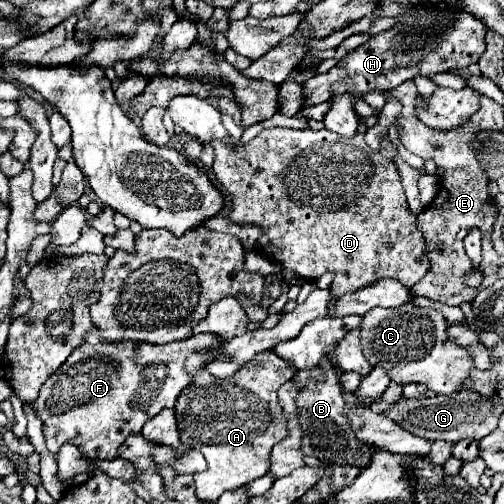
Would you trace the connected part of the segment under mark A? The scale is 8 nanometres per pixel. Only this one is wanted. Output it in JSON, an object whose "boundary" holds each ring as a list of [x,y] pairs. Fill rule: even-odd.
{"boundary":[[[269,350],[249,360],[235,376],[219,380],[205,372],[205,362],[215,358],[219,356],[213,352],[197,352],[185,360],[185,372],[193,378],[193,384],[179,394],[173,408],[181,442],[199,450],[207,460],[207,470],[193,474],[195,494],[207,502],[217,502],[223,492],[269,472],[271,448],[287,436],[287,418],[277,400],[277,390],[293,376],[293,370]]]}

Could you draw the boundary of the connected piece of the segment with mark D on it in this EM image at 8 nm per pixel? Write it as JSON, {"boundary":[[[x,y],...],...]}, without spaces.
{"boundary":[[[359,124],[355,138],[341,138],[327,128],[319,132],[309,128],[269,128],[247,144],[235,142],[235,148],[227,148],[219,140],[211,144],[215,148],[213,172],[233,204],[227,218],[237,224],[263,226],[263,236],[255,250],[281,262],[285,270],[291,270],[299,278],[315,282],[321,274],[333,272],[333,296],[355,292],[381,278],[395,278],[411,288],[429,268],[425,240],[417,228],[417,216],[409,210],[395,164],[365,144],[365,132],[365,124]]]}

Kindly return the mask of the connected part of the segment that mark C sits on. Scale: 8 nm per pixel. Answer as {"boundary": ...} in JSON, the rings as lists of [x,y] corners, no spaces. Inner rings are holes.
{"boundary":[[[403,304],[399,308],[373,308],[361,322],[363,354],[371,366],[387,370],[391,382],[403,386],[409,382],[425,384],[435,394],[453,394],[473,370],[467,350],[447,338],[447,320],[441,312]]]}

